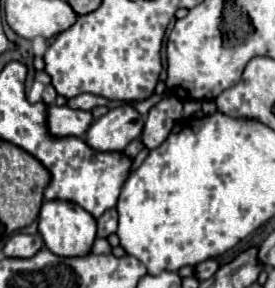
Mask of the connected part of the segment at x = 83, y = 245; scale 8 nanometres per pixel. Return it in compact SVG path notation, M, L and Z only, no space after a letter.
M44 200L38 214L38 232L48 250L56 256L84 256L96 240L96 220L78 204L66 200Z

